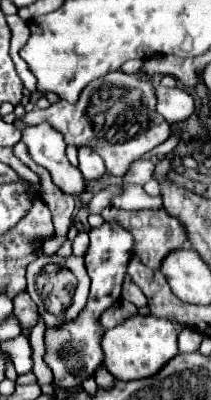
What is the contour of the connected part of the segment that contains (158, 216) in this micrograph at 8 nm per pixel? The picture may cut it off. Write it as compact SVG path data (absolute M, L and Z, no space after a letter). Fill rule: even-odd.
M107 206L101 216L107 220L107 222L117 222L121 224L127 232L133 234L135 238L135 244L133 244L133 256L141 258L141 262L145 262L145 266L157 270L161 266L161 260L177 250L177 248L183 248L183 246L189 246L187 242L187 236L185 236L185 230L183 226L177 222L177 218L169 216L163 208L161 210L139 210L139 212L125 212L125 210L115 210L111 206ZM167 230L169 230L169 236L167 236Z

